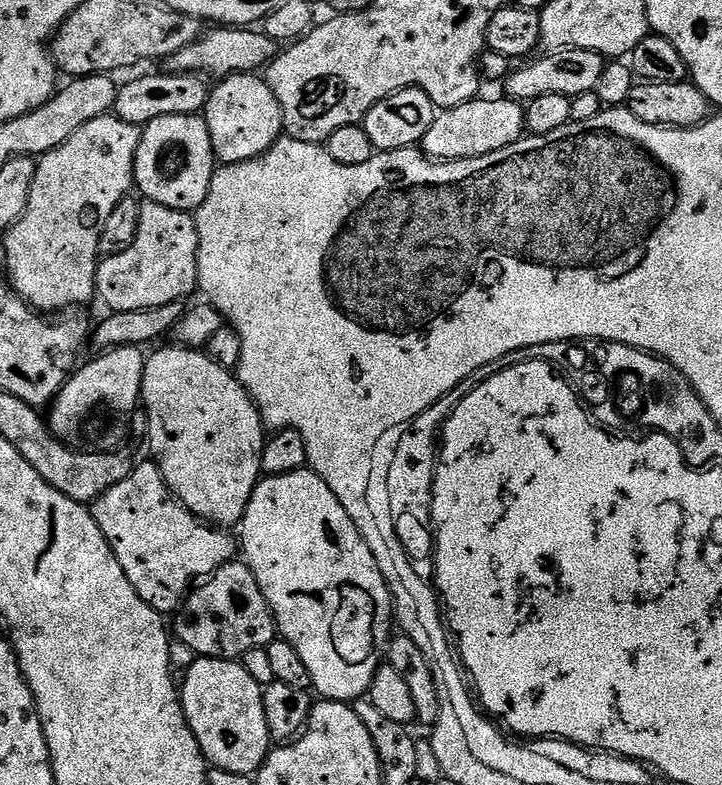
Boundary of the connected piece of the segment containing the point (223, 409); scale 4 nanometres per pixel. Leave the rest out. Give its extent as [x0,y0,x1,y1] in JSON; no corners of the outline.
[142,346,266,526]

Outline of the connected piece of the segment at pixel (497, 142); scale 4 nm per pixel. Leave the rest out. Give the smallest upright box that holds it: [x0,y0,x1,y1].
[422,98,525,160]

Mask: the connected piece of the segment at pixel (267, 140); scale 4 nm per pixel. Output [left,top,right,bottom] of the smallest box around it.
[202,74,284,165]

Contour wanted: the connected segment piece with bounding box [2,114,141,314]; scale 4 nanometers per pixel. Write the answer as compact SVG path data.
M109 114L94 118L94 122L86 122L86 126L82 126L82 130L76 131L71 138L66 138L62 146L39 157L26 214L22 214L16 225L3 233L2 240L12 289L37 312L56 314L52 312L60 312L63 308L76 310L79 304L88 304L94 300L96 270L102 259L102 230L114 206L118 206L118 202L122 202L122 198L133 191L140 134L141 129L137 125L122 122L115 114Z

